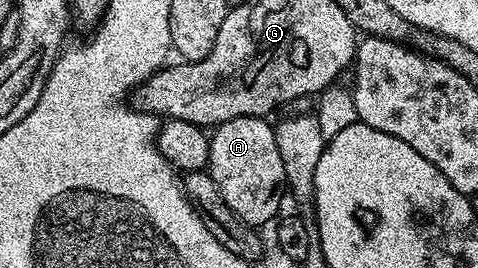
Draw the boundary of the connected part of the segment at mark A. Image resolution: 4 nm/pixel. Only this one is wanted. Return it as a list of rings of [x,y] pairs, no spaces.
[[[259,116],[231,118],[214,127],[209,136],[207,171],[219,186],[219,193],[223,194],[227,206],[237,219],[248,225],[265,224],[282,211],[281,191],[283,194],[287,187],[275,138],[274,125]]]

